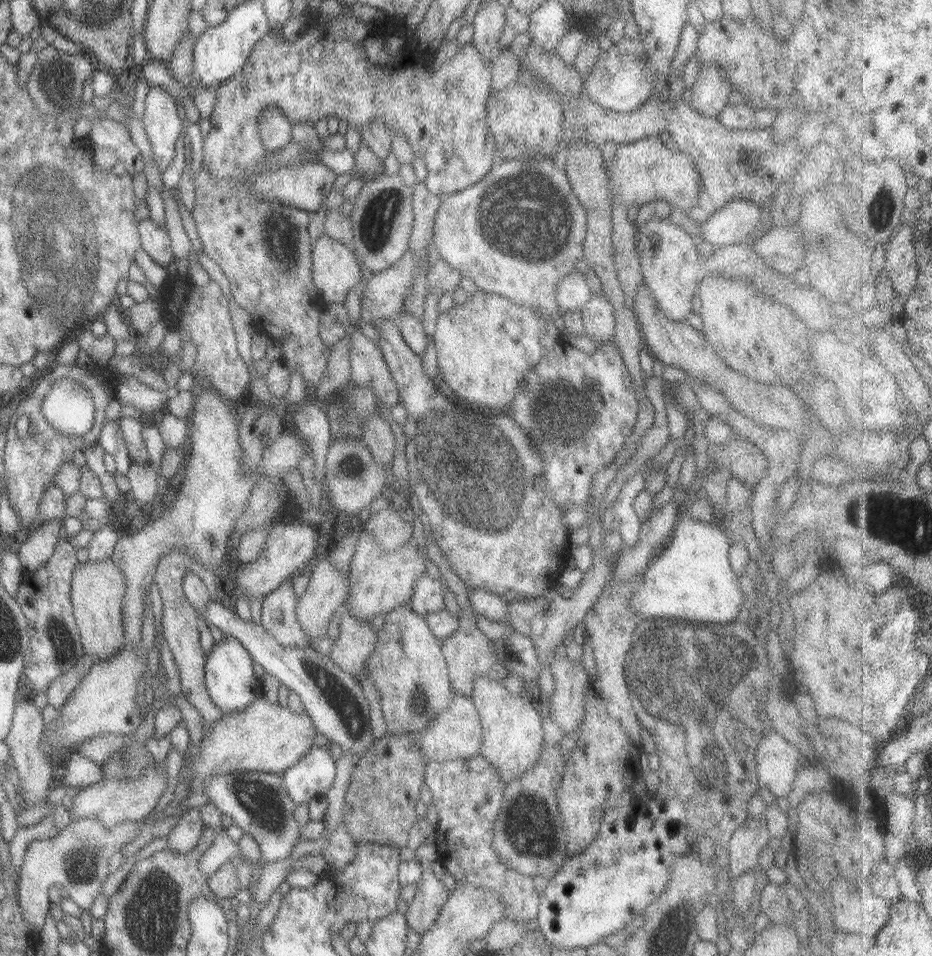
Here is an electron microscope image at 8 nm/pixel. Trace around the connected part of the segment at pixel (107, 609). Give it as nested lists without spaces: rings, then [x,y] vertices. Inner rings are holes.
[[[108,558],[103,562],[78,563],[70,578],[70,605],[82,656],[103,661],[123,647],[122,602],[125,592],[123,575]]]

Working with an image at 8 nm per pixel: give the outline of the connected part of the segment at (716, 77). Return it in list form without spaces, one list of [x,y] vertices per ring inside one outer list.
[[[715,64],[703,67],[694,77],[688,105],[704,117],[716,117],[726,105],[730,92],[728,80],[719,72]]]

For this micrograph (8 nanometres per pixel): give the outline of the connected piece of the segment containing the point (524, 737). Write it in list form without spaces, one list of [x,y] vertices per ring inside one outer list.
[[[481,675],[474,678],[470,698],[481,724],[479,755],[495,769],[505,784],[521,777],[529,767],[533,767],[541,751],[542,708],[534,695],[530,691],[511,696],[500,681]]]

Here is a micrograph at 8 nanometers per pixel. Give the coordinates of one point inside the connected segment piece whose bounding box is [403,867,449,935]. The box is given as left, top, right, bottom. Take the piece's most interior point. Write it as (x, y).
(430, 894)

